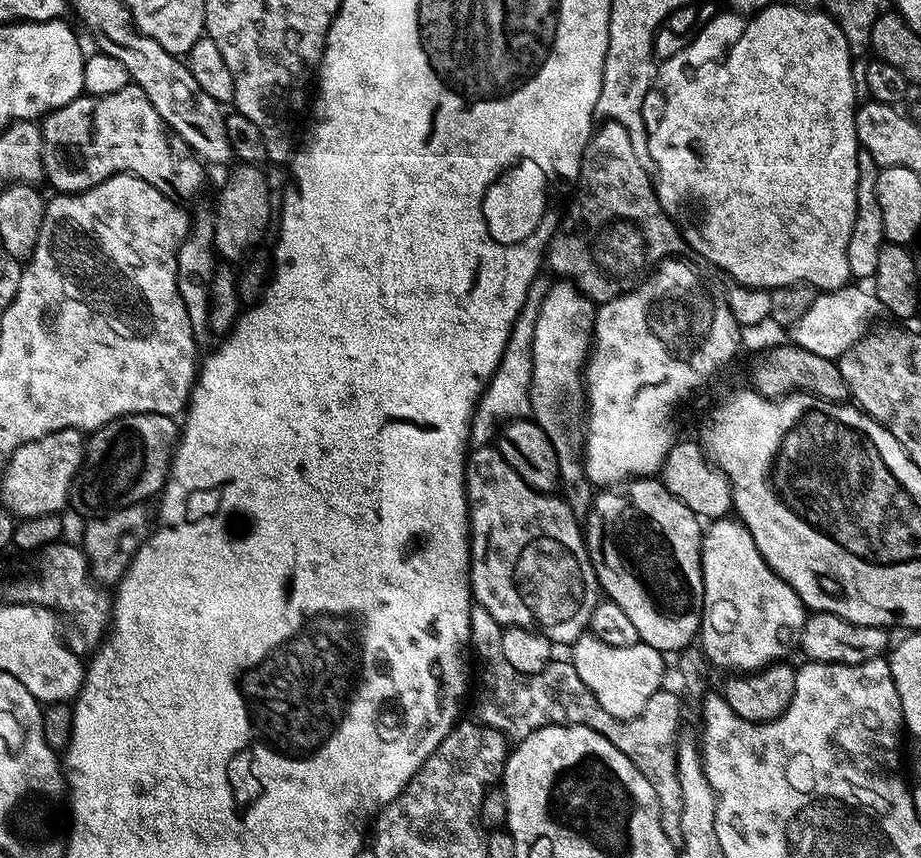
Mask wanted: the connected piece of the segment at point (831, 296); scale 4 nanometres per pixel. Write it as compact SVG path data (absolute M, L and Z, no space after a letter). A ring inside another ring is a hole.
M845 286L833 292L820 292L816 301L791 327L791 343L798 345L812 354L819 354L827 360L839 359L865 335L866 324L882 312L881 302L875 291L864 289L864 286ZM856 287L856 288L852 288Z

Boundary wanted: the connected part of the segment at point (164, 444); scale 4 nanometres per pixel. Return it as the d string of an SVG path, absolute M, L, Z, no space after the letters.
M153 412L120 416L95 429L84 446L84 462L72 484L70 508L92 518L132 504L143 505L152 495L153 499L168 480L177 443L177 421Z

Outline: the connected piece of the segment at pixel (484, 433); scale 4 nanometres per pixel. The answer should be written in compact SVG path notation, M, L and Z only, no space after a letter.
M521 314L514 322L498 370L493 374L492 379L487 381L484 394L476 406L470 429L470 440L473 445L491 445L493 443L492 435L495 432L497 435L498 429L508 421L522 420L533 415L532 371L534 370L534 358L532 357L532 347L534 346L535 326L536 318L532 314Z

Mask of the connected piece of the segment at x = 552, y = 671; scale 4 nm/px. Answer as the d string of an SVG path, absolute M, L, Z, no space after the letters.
M483 610L472 613L471 651L476 651L476 672L474 668L474 692L476 688L476 716L483 727L497 728L505 737L523 738L539 728L572 723L572 671L576 669L571 659L553 659L541 672L526 674L514 670L502 651L504 628L490 614Z

